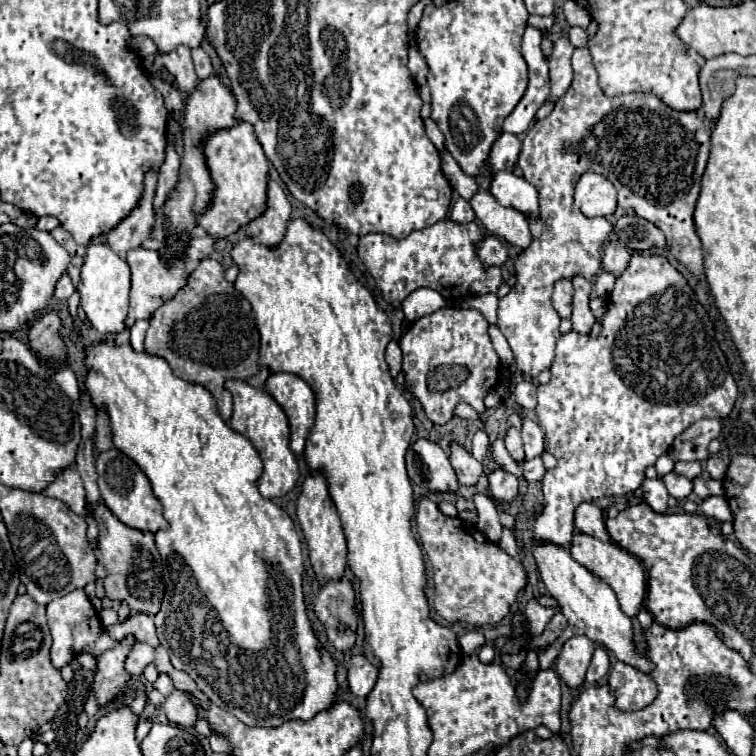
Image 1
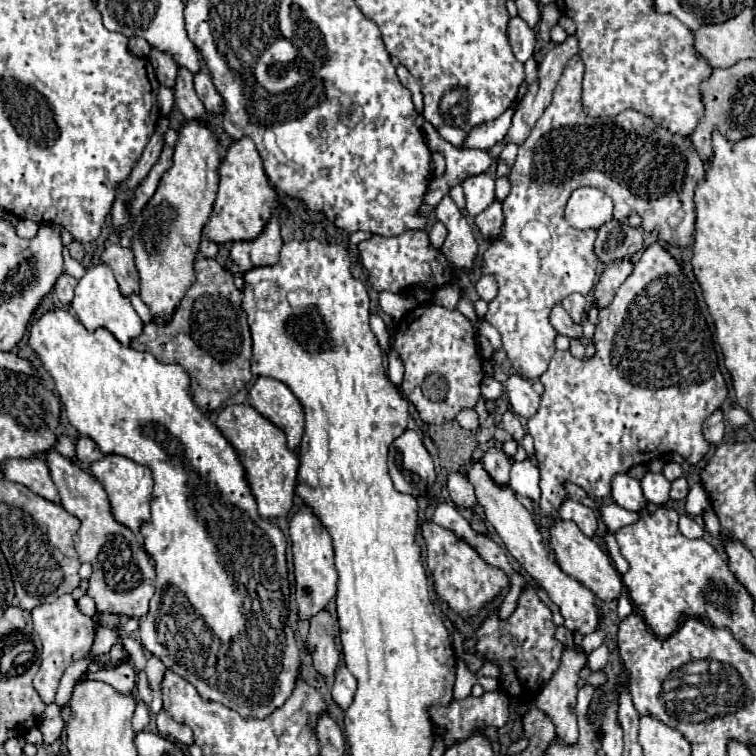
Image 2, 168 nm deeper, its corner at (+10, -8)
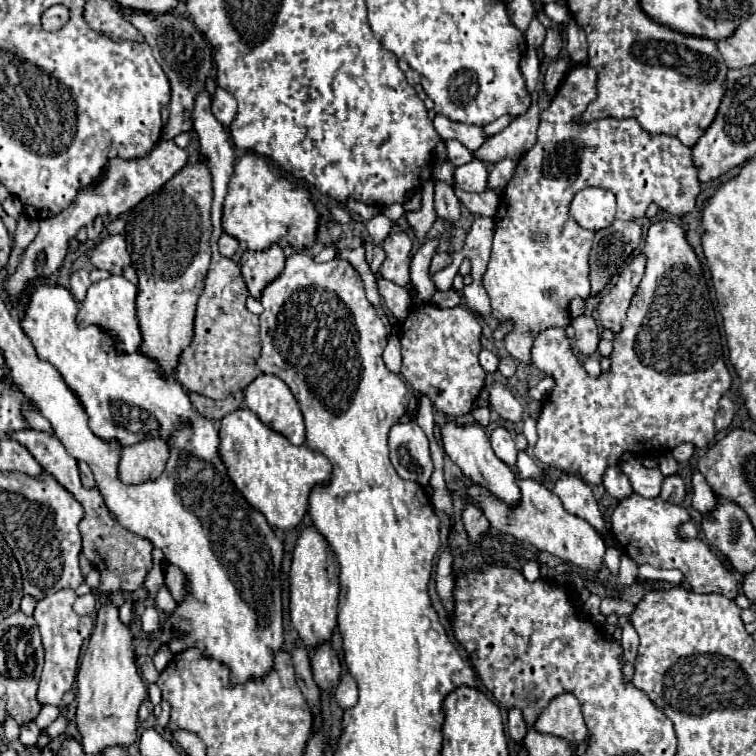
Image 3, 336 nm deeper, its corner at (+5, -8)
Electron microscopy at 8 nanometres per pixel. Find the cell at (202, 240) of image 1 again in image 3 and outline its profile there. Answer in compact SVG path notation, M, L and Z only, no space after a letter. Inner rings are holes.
M225 233L225 235L219 239L219 251L221 251L225 257L231 257L237 249L239 249L239 241L237 241L235 237L231 237L231 235Z

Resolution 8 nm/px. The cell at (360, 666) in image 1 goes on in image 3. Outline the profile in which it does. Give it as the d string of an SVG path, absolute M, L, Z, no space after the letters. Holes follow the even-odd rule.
M345 673L341 677L341 683L339 683L337 691L335 691L335 699L337 699L341 709L349 709L349 707L353 707L357 703L357 683L349 673Z

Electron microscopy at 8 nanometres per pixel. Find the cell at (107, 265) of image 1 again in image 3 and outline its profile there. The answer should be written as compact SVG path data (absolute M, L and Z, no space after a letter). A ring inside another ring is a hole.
M111 275L109 279L97 281L89 287L87 297L81 303L81 309L77 313L77 325L79 327L97 325L107 335L111 335L115 349L119 353L135 353L141 345L141 331L135 315L135 297L137 297L137 287L123 275Z

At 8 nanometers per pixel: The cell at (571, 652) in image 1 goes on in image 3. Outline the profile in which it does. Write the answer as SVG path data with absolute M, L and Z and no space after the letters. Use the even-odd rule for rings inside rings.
M571 693L555 697L539 715L535 729L539 733L549 733L573 744L581 743L588 733L581 705Z

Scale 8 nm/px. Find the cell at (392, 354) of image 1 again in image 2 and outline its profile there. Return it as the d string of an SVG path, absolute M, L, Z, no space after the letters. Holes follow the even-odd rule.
M372 315L372 317L370 317L370 325L372 325L372 331L374 331L376 339L378 339L380 349L382 349L384 353L390 353L390 339L388 339L388 331L386 331L386 327L384 327L384 321L382 321L378 315Z

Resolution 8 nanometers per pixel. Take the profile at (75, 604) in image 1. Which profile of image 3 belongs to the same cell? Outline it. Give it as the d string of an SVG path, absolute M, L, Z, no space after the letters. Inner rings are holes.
M73 589L57 591L55 595L43 597L37 603L37 609L33 615L37 621L39 633L41 633L43 647L45 647L45 667L43 667L41 683L39 683L39 691L37 691L37 701L41 705L61 705L61 697L65 695L65 691L73 689L77 669L79 669L81 647L93 633L93 619L81 617L71 609L75 599L77 599L77 595Z

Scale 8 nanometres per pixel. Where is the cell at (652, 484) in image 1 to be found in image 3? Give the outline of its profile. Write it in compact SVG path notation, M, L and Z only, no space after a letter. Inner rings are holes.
M617 465L607 467L607 471L605 471L605 475L603 475L603 487L605 487L605 491L607 491L611 497L615 497L615 499L619 499L619 501L625 499L625 497L629 497L629 495L633 493L627 475L625 475Z

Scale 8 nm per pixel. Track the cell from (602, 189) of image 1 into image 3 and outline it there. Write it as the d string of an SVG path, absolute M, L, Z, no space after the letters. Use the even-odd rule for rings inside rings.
M587 187L575 195L571 203L571 215L583 229L599 231L613 223L615 207L615 195L611 191Z

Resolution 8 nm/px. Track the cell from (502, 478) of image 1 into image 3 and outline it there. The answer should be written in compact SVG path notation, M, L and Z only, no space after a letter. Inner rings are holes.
M495 427L491 433L491 445L495 455L507 463L507 465L515 465L517 459L517 449L515 449L515 441L513 441L513 433L505 427Z

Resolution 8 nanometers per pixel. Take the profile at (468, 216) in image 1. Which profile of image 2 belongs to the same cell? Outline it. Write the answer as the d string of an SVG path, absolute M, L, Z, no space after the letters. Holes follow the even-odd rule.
M436 223L432 227L432 231L430 231L430 243L432 243L432 247L440 247L444 243L444 239L446 239L446 227L442 223Z

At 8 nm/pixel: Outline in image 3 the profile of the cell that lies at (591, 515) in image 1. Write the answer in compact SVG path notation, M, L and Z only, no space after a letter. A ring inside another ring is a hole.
M569 473L561 475L553 485L553 493L561 499L563 507L569 513L589 521L597 531L603 531L605 523L599 513L597 499L595 499L591 487L579 475L569 475Z

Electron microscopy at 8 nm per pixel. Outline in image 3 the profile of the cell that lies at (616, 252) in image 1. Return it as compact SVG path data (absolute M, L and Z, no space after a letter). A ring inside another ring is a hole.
M637 255L621 273L615 289L603 297L599 305L599 315L601 315L601 325L605 329L611 329L613 333L621 331L625 313L639 287L643 271L645 271L645 255Z

